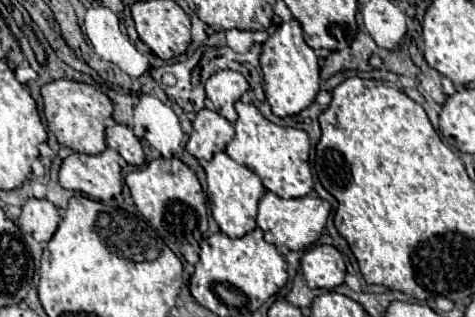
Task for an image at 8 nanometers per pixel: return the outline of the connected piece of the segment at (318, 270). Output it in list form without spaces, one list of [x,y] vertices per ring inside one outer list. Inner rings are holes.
[[[315,245],[307,249],[301,267],[311,289],[335,289],[345,279],[343,255],[333,245]]]

